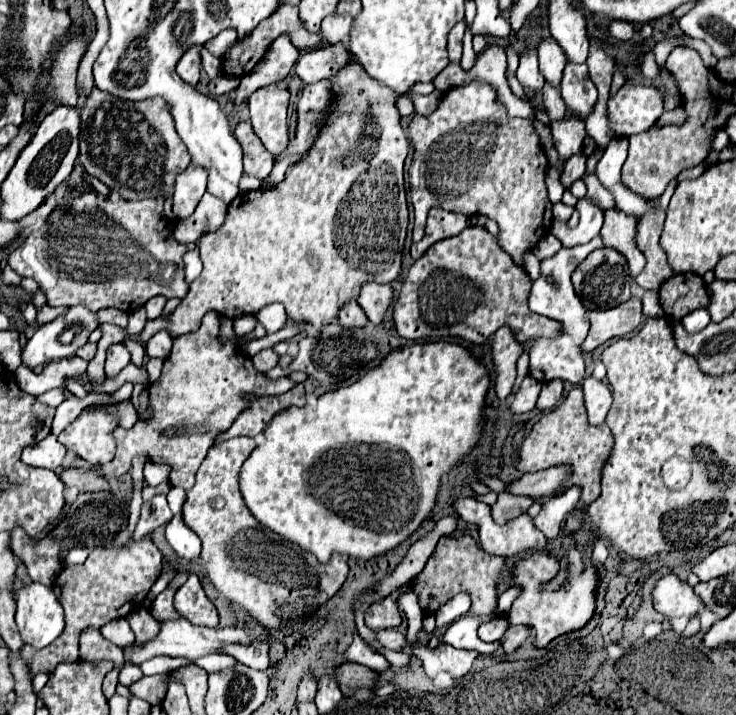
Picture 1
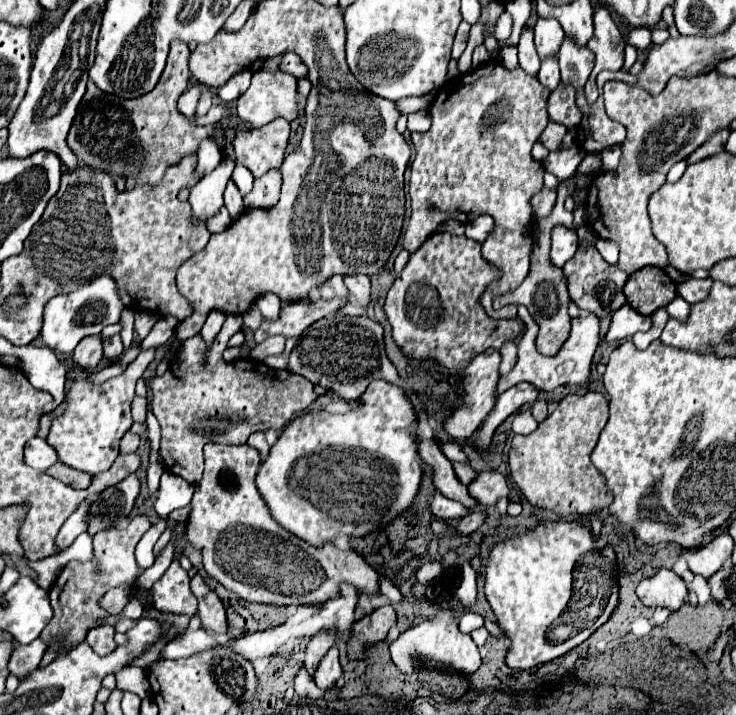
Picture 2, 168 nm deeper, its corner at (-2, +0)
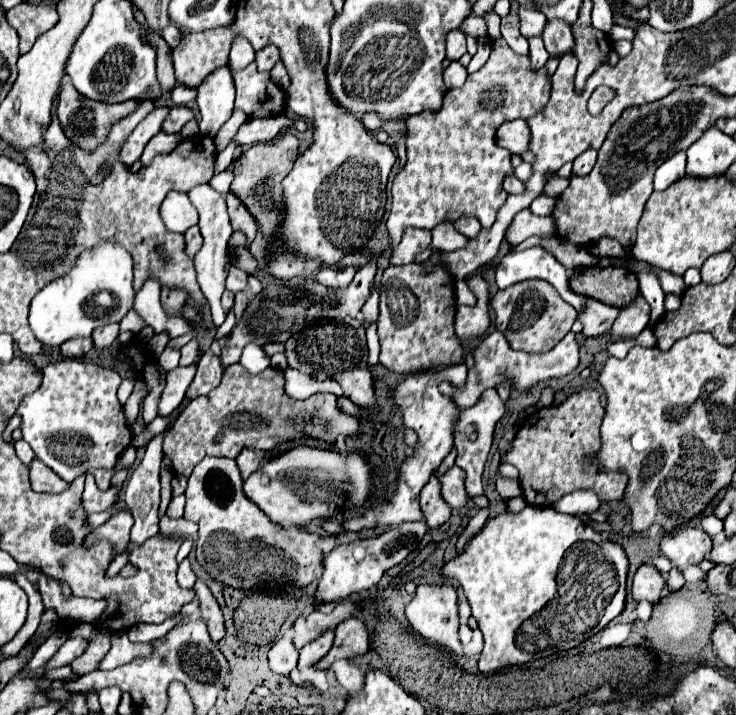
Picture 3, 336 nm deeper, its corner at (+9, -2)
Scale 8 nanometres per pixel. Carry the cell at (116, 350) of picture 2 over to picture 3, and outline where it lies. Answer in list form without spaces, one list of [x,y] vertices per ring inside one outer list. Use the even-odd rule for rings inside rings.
[[[107,324],[107,326],[101,326],[101,328],[95,328],[91,338],[95,342],[95,348],[97,350],[103,350],[103,348],[111,348],[115,344],[119,336],[119,324]]]

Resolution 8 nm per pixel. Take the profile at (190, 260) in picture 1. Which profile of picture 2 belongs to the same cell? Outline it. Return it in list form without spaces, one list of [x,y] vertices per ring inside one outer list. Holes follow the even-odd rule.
[[[224,162],[212,174],[196,182],[196,186],[192,186],[188,202],[192,207],[194,220],[206,224],[214,214],[218,214],[218,210],[222,208],[222,194],[224,194],[226,182],[232,176],[232,166],[234,164]]]

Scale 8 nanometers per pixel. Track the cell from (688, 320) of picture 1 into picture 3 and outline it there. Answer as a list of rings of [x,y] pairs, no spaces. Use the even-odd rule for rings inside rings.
[[[639,270],[637,272],[637,282],[639,282],[639,294],[649,302],[651,306],[651,326],[659,322],[659,318],[665,314],[663,310],[663,298],[665,292],[661,290],[659,276],[653,270]]]

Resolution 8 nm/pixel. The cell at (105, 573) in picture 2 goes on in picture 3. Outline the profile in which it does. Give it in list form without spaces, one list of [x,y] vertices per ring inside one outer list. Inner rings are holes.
[[[129,510],[117,512],[113,514],[105,524],[101,524],[97,530],[93,530],[93,534],[87,538],[87,544],[91,544],[93,540],[109,540],[117,552],[121,552],[127,544],[129,544],[129,532],[133,526],[133,516]]]

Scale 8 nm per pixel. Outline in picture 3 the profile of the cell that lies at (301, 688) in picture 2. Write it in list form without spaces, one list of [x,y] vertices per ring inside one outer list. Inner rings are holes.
[[[281,638],[271,646],[269,666],[281,676],[289,676],[289,672],[297,666],[297,648],[289,638]]]

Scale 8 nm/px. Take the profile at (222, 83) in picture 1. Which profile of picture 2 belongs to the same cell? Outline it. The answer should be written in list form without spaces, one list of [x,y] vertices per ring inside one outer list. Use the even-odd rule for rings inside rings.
[[[196,82],[192,88],[188,88],[182,96],[180,96],[180,102],[178,102],[178,106],[180,106],[180,112],[184,114],[184,116],[188,116],[188,118],[194,118],[194,112],[196,112],[196,106],[198,106],[198,102],[200,102],[200,96],[202,96],[202,92],[204,90],[210,90],[212,94],[216,94],[216,88],[210,88],[210,86],[206,86],[206,84],[200,84],[200,82]]]

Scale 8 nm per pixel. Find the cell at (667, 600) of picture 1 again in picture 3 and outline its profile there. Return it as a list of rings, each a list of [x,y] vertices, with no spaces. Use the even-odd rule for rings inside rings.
[[[641,564],[633,576],[633,586],[631,586],[631,594],[633,600],[649,600],[651,604],[655,604],[655,600],[661,600],[663,596],[663,588],[665,588],[665,578],[661,576],[661,572],[651,564]]]

